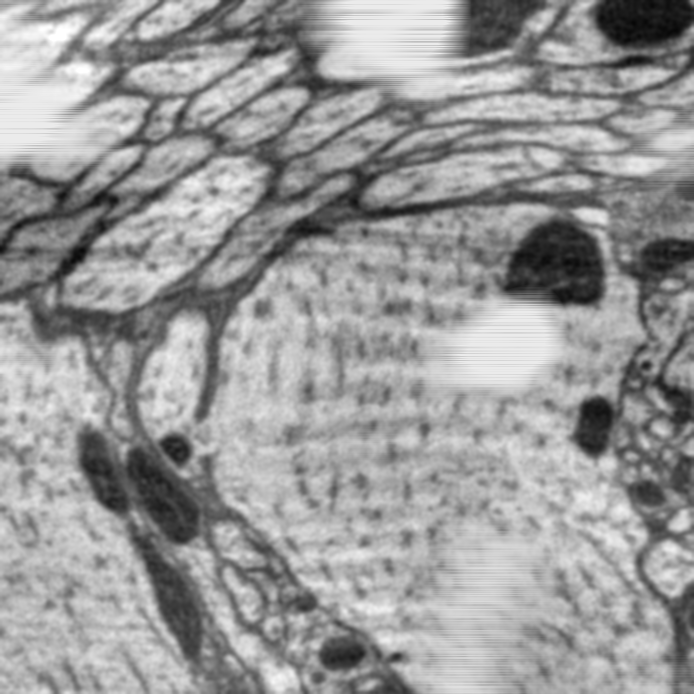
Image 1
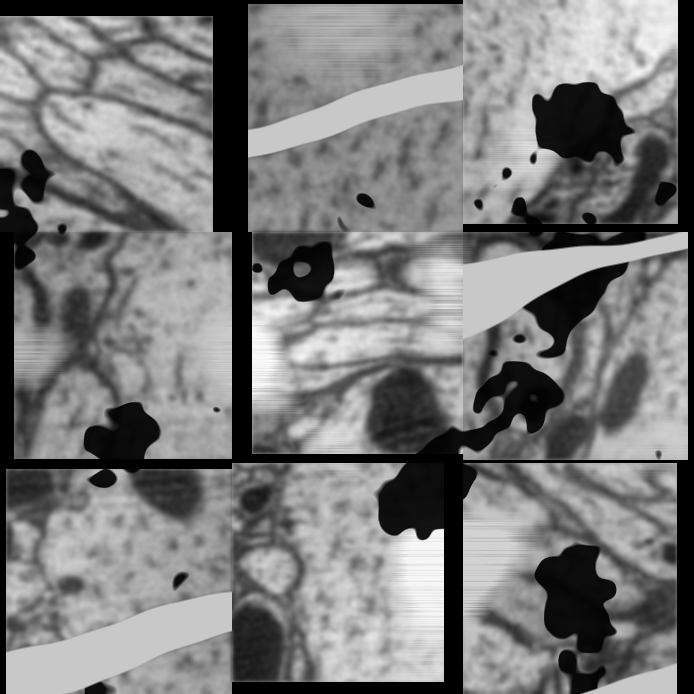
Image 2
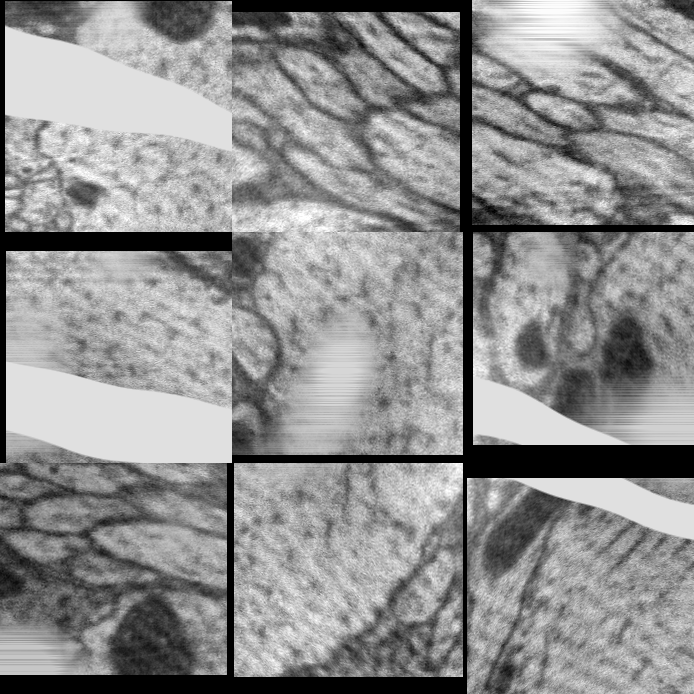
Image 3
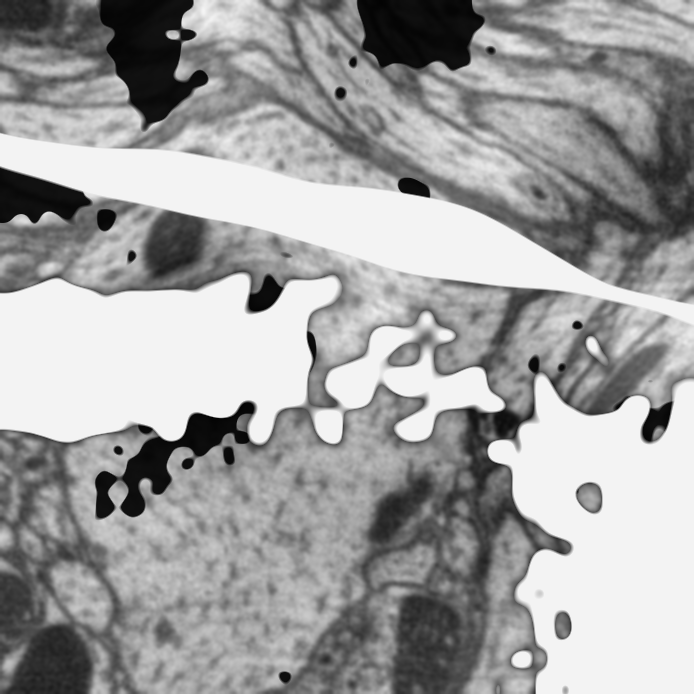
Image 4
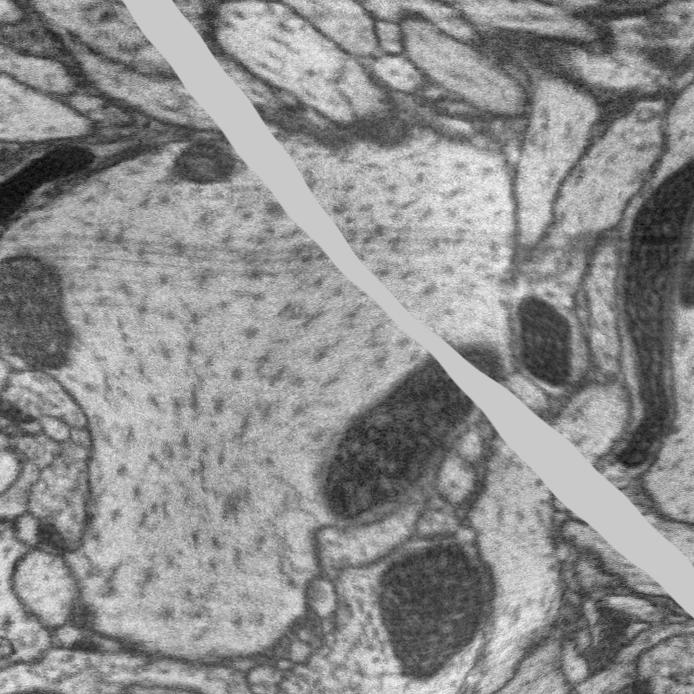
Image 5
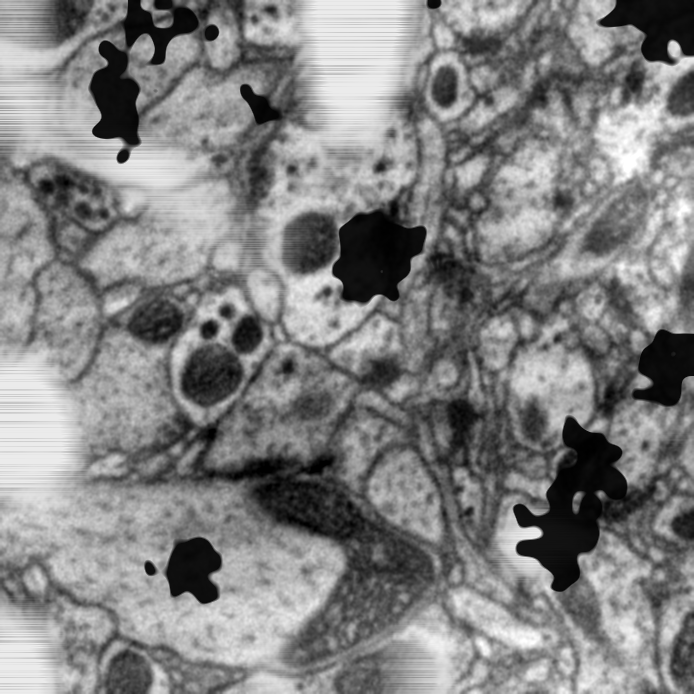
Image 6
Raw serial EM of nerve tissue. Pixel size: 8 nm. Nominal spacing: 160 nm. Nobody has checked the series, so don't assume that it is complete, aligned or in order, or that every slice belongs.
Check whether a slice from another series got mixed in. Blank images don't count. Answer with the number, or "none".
6

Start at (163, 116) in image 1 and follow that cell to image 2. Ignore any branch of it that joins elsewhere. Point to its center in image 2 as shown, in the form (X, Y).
(168, 60)

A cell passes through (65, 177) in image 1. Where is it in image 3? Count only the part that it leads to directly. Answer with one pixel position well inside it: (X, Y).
(553, 68)

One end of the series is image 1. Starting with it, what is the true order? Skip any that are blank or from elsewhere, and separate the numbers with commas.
1, 3, 2, 4, 5

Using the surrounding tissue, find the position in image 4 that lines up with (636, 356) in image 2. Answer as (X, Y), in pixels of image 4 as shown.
(600, 399)

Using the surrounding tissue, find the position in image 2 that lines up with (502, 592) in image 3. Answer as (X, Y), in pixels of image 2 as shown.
(65, 303)

